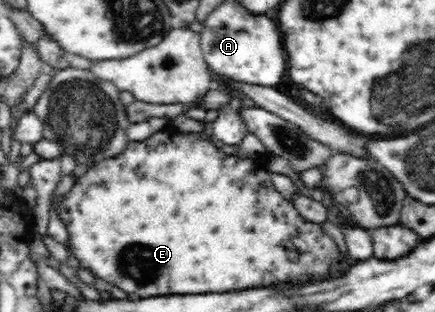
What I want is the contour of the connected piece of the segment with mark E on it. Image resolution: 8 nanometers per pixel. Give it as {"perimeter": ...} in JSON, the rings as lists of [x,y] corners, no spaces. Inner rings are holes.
{"perimeter":[[[157,132],[151,138],[129,143],[119,155],[94,164],[82,177],[74,182],[73,188],[61,196],[59,200],[59,218],[69,233],[69,251],[79,261],[80,266],[89,270],[95,277],[121,288],[127,294],[145,296],[165,296],[165,294],[193,294],[193,292],[229,292],[229,288],[245,288],[249,285],[273,285],[281,281],[317,278],[323,280],[331,271],[333,260],[338,257],[337,244],[323,234],[319,224],[307,222],[301,214],[287,202],[271,184],[271,176],[267,170],[259,170],[255,162],[247,162],[249,157],[237,154],[227,156],[219,148],[215,148],[209,140],[201,138],[201,134],[165,134]],[[241,180],[247,180],[241,188]]]}

